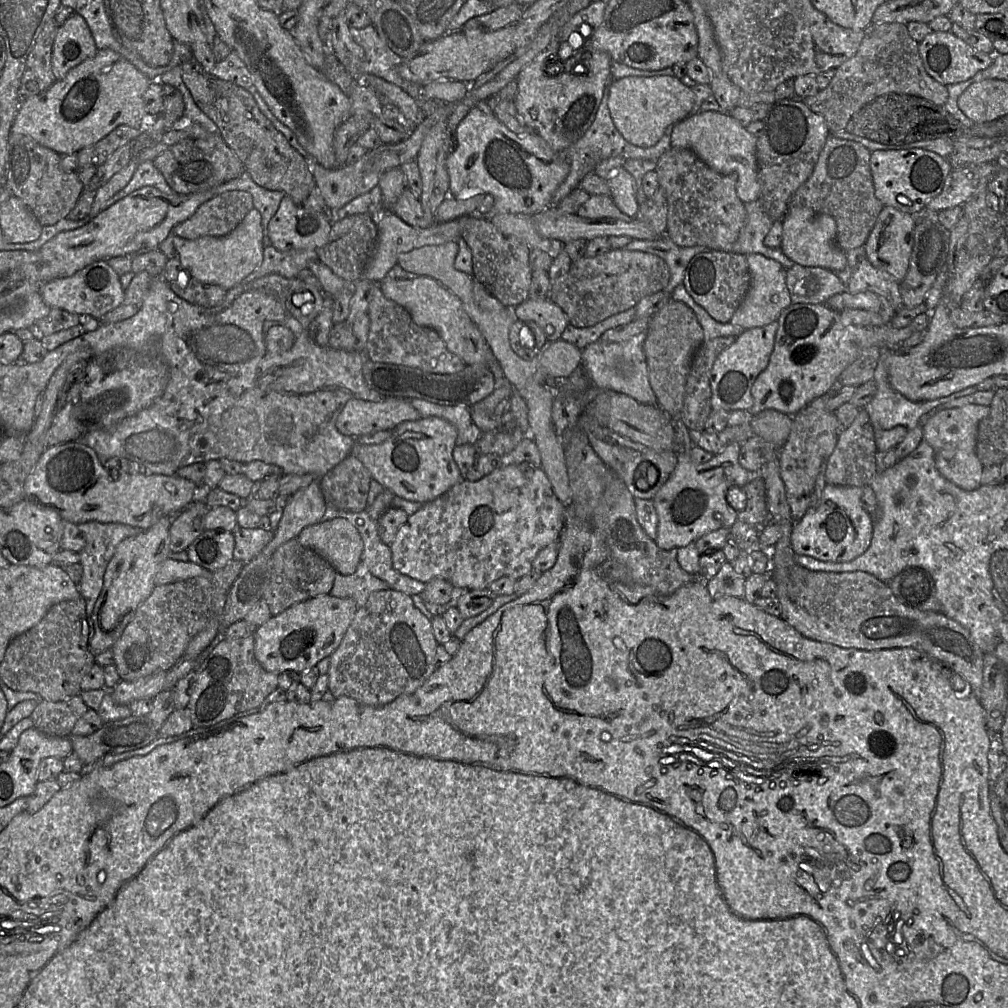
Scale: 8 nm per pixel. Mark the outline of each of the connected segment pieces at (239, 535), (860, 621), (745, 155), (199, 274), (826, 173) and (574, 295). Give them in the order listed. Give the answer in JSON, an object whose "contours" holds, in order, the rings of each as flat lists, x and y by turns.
{"contours":[[[238,526,234,531,235,545,233,559,248,563,272,540,274,532,261,528,243,528]],[[783,535,769,550,770,576,776,582,781,604,780,617,806,638,830,643,842,648,859,650,881,650,914,648,942,662,966,680,975,695,983,682,984,653,973,640,970,632,957,621,942,613,922,611,901,603,889,585,873,575,863,572,811,571,797,564,789,535]],[[698,111,694,114,690,114,673,126,670,143,672,147,692,150,705,164,718,173,724,176,736,176,736,193,743,203,747,203,757,201,760,195,756,142,757,136,748,132,746,127,731,117,729,113,721,111]],[[255,208,229,234,222,237,204,236,194,240,174,234,173,246,182,267,196,280,229,290,257,269,263,260,263,228,261,214]],[[830,133,813,172,790,200,789,206,804,206,832,216,837,226,836,243,845,252,865,244,884,207,875,196,870,154,860,143,839,139]],[[616,248,593,258,571,261,568,273,560,283,551,286,548,298,561,307,570,324,586,327,634,307,642,298,664,290,669,281,670,270,662,258,648,252]]]}

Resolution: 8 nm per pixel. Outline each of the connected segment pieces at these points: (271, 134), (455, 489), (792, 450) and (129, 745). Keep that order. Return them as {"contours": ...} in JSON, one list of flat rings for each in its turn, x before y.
{"contours":[[[195,59,184,62,181,65,181,69,183,83,190,92,195,104,215,123,218,133,241,161,246,173,252,180,265,189,283,191,292,199,294,204,301,206,309,192,316,188,309,160,301,156,289,144,286,138,274,128,271,122,260,111,248,90,206,72]],[[529,463,521,465,504,464,492,473,484,475,478,481,461,479,443,495,423,504,418,511,409,515,406,523,399,528,394,541,390,544,393,567,400,573,425,584,434,578,443,578,454,587,468,590,486,589,493,581,503,576,509,576,517,581,533,569,532,562,541,549,559,540,564,526,565,507,567,507,567,504,557,498,547,475,541,468,530,466]],[[824,396,816,398,793,416,789,437,779,450,780,476,785,485,793,523,799,521,810,507,818,504,826,485,828,459,836,446,840,432,835,412,828,411,824,406]],[[146,716,127,718,104,723,91,735,69,735,73,751,83,765,92,764,104,756,135,750,152,743,158,738,152,721]]]}

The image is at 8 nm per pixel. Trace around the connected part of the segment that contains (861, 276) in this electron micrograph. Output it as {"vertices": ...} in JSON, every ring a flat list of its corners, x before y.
{"vertices":[[867,258,858,263,846,290,852,294,873,292,887,299,896,310,904,306,900,282,888,272,874,267]]}

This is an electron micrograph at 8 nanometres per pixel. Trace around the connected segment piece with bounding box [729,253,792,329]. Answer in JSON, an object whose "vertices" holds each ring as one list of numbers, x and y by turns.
{"vertices":[[758,253,746,255,746,260,751,273,751,285,729,322,750,329,777,321,783,309,792,302,786,285,786,269,779,262]]}

